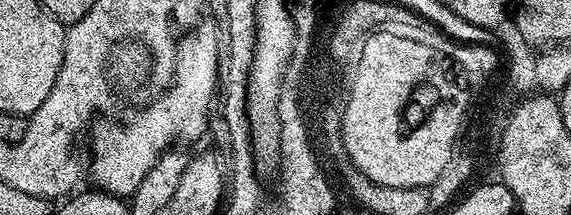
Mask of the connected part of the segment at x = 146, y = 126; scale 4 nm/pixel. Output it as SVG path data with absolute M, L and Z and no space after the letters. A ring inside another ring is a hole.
M207 20L185 34L188 35L185 38L183 35L176 47L176 73L172 85L159 98L137 109L129 122L96 120L91 123L92 182L97 191L131 199L138 184L142 184L146 172L154 168L160 155L169 153L172 141L176 141L176 144L180 144L180 141L192 142L207 132L212 93L218 90L216 69L222 66L222 42L216 39L216 30Z

